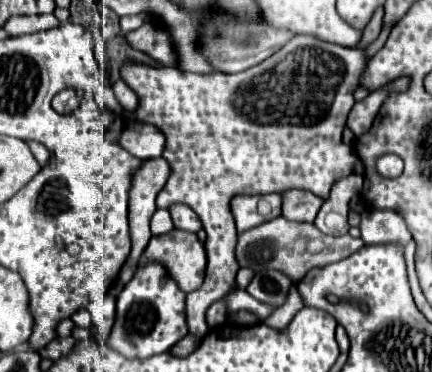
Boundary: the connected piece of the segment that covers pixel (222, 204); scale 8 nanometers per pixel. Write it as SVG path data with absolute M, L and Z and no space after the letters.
M296 35L260 65L234 75L198 75L176 67L150 67L134 59L122 65L122 79L140 99L136 119L156 125L166 135L164 157L170 163L172 173L164 189L158 193L156 205L168 209L172 203L186 203L196 211L208 235L204 243L208 255L206 281L198 291L188 293L186 297L186 321L190 335L202 339L208 333L206 309L230 293L236 285L236 227L230 213L230 199L238 193L266 195L298 187L308 189L326 201L332 185L352 173L356 153L352 147L342 143L342 127L354 105L354 91L360 85L366 63L366 49L348 49L320 41L312 35Z

